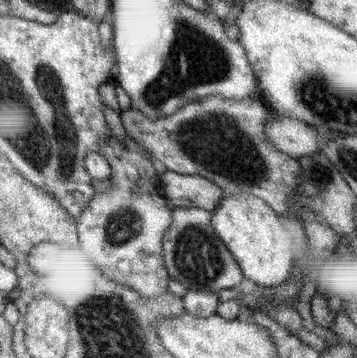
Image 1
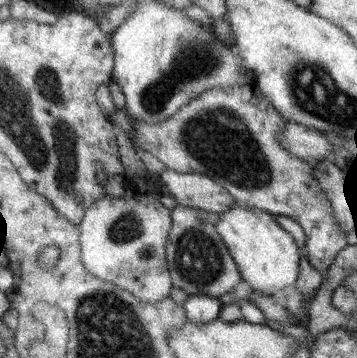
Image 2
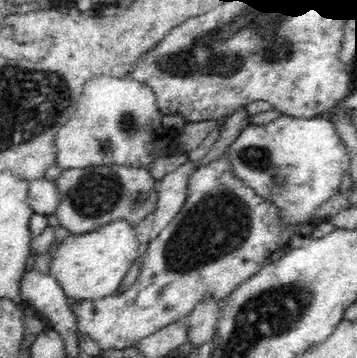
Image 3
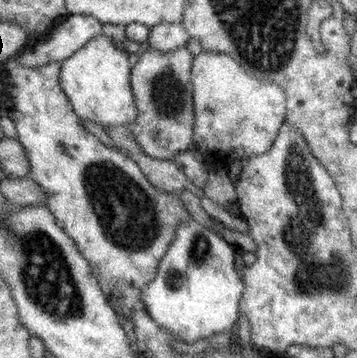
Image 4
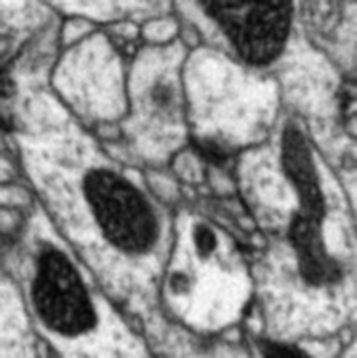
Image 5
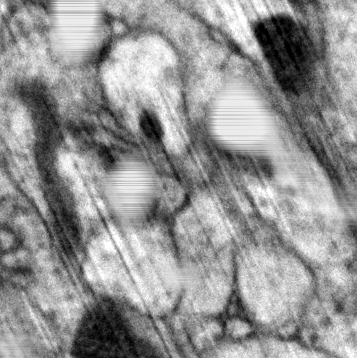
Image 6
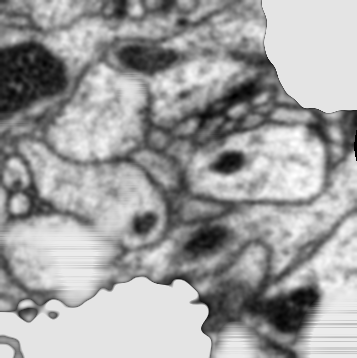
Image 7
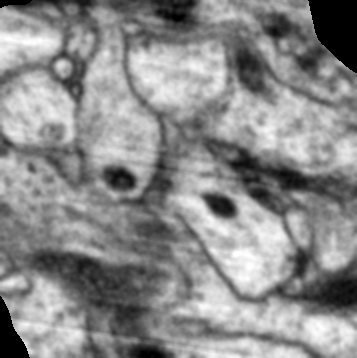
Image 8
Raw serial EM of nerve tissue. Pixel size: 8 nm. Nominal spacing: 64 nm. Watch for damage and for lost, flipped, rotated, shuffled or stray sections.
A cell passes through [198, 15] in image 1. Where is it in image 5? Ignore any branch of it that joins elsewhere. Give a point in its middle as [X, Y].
[205, 285]

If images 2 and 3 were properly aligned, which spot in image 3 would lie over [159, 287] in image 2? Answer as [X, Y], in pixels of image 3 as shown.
[72, 154]

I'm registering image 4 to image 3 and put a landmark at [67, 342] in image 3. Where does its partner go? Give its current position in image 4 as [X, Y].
[20, 61]

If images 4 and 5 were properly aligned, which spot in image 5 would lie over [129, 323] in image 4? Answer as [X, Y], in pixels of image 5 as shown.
[137, 325]

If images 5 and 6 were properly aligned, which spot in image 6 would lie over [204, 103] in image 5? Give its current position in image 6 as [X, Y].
[156, 256]

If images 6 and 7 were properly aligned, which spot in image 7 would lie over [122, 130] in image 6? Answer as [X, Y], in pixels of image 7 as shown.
[238, 134]

